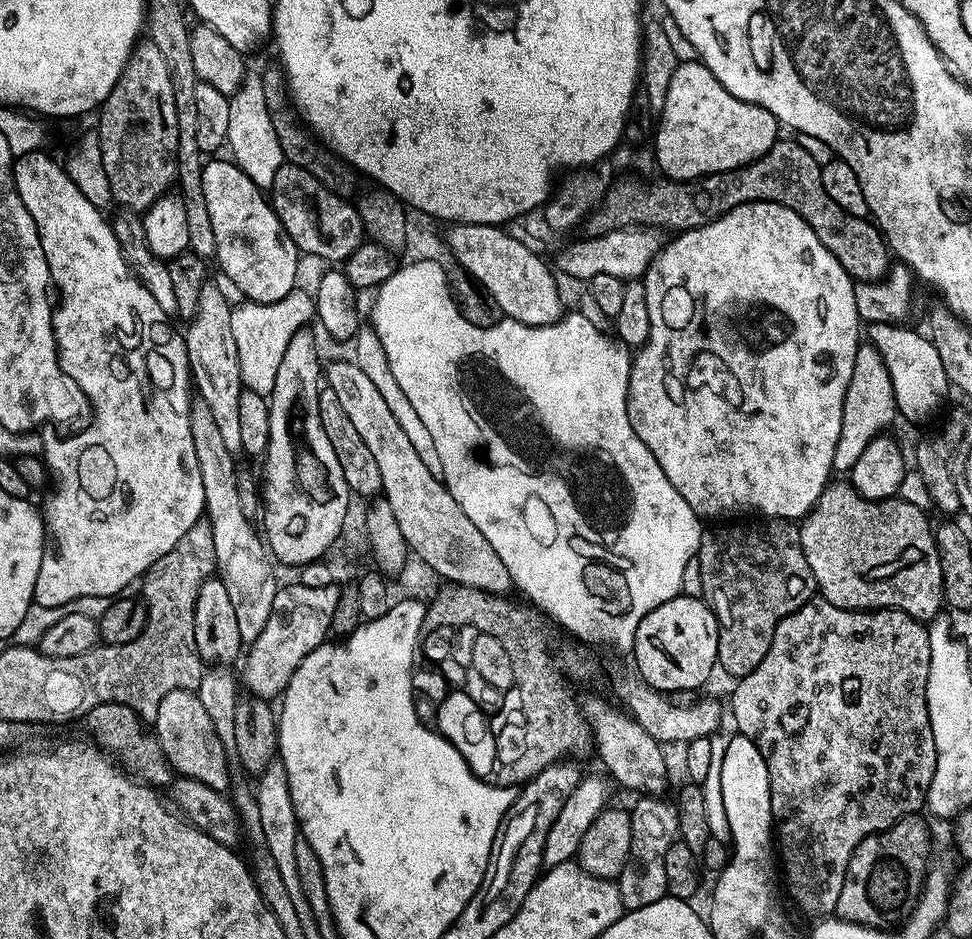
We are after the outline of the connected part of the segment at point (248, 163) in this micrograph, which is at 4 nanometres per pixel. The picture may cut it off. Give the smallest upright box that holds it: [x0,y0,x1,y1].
[226,75,284,190]

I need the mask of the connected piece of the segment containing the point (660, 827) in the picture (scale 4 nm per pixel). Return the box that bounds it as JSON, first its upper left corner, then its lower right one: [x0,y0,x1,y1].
[618,794,680,909]

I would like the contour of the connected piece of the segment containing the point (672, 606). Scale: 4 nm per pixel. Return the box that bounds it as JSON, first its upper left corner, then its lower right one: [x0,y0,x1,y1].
[630,596,718,692]

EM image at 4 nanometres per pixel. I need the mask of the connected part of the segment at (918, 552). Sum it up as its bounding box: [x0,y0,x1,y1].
[799,483,945,622]

